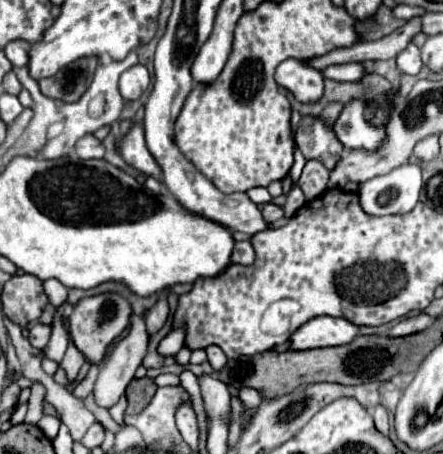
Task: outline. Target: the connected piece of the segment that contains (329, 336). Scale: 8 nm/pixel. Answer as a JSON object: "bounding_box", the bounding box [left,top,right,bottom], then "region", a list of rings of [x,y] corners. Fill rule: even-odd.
{"bounding_box":[291,316,359,350],"region":[[[315,316],[291,336],[291,350],[309,350],[309,348],[327,348],[349,344],[359,334],[359,326],[343,318],[333,316]]]}

